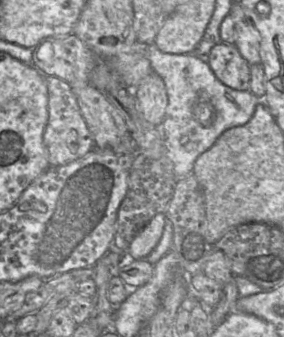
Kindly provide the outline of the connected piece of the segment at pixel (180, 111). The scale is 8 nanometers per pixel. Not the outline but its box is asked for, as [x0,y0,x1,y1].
[147,44,265,179]

